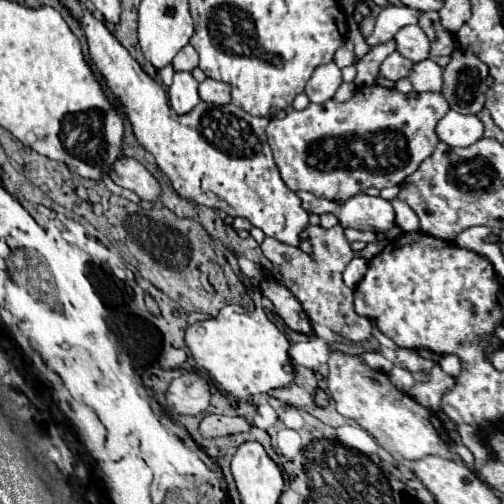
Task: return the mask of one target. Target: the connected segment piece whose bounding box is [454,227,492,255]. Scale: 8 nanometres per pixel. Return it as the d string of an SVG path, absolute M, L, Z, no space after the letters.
M470 227L464 229L460 235L456 235L454 245L458 247L466 247L470 251L476 251L482 255L482 239L486 239L490 235L490 227Z

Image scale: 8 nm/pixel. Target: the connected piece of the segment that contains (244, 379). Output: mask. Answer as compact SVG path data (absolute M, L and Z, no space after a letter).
M224 305L218 317L190 325L184 341L196 365L206 370L222 391L236 399L266 393L292 381L292 371L286 371L290 363L290 343L284 333L268 321L262 309L246 311L240 305Z

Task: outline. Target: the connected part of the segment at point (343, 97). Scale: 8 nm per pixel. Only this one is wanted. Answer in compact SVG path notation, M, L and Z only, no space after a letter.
M342 83L334 95L334 101L348 101L352 99L356 93L356 85L354 83Z

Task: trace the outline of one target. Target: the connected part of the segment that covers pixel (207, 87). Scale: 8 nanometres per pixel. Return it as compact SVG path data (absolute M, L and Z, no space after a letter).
M206 79L198 87L200 99L206 103L216 103L216 105L226 105L230 101L230 87L228 83Z

